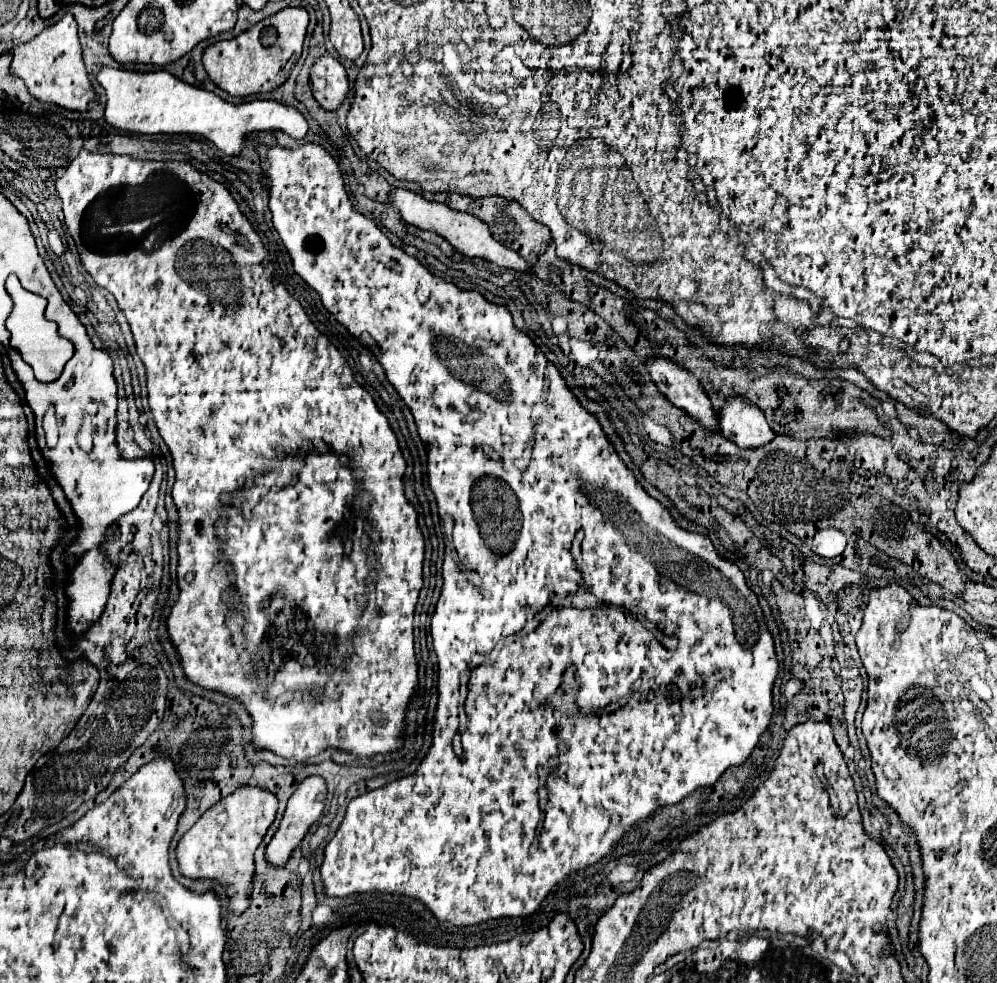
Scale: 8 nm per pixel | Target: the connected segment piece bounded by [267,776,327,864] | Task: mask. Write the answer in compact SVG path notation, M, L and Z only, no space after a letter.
M307 776L299 786L297 790L293 792L293 796L289 798L287 802L287 810L283 814L283 820L277 828L277 832L273 834L271 842L267 844L267 862L269 864L285 864L285 860L291 856L293 848L299 846L299 842L303 840L303 836L307 834L309 826L313 822L319 820L319 816L323 814L325 810L325 800L327 800L327 784L321 776Z

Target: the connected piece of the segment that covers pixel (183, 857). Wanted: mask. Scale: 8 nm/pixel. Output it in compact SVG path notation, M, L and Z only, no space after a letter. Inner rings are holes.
M239 786L233 794L211 806L197 824L179 840L177 860L183 876L213 878L227 886L231 908L241 914L249 906L253 854L277 814L277 796L259 786Z

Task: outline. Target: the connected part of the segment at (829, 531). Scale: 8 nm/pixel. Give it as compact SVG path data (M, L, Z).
M825 528L813 536L811 550L823 558L835 558L845 550L845 544L847 544L847 538L843 532L833 530L833 528Z

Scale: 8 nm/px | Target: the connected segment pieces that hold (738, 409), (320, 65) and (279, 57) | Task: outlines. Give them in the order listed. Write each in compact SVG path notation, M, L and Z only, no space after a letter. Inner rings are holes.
M745 396L725 398L719 416L721 416L721 434L733 440L739 448L757 448L767 444L775 436L763 412L755 404L749 404Z
M323 56L311 68L311 88L315 100L325 108L335 112L349 94L349 78L339 60L333 56Z
M283 8L281 12L261 20L253 28L241 32L241 36L207 46L203 54L203 66L209 78L231 96L241 98L241 96L259 94L259 92L271 92L289 78L291 68L287 68L287 62L293 56L299 58L301 46L307 34L307 24L309 24L309 14L305 8ZM263 26L275 26L279 34L277 42L269 48L261 46L259 42L259 32L263 30Z

